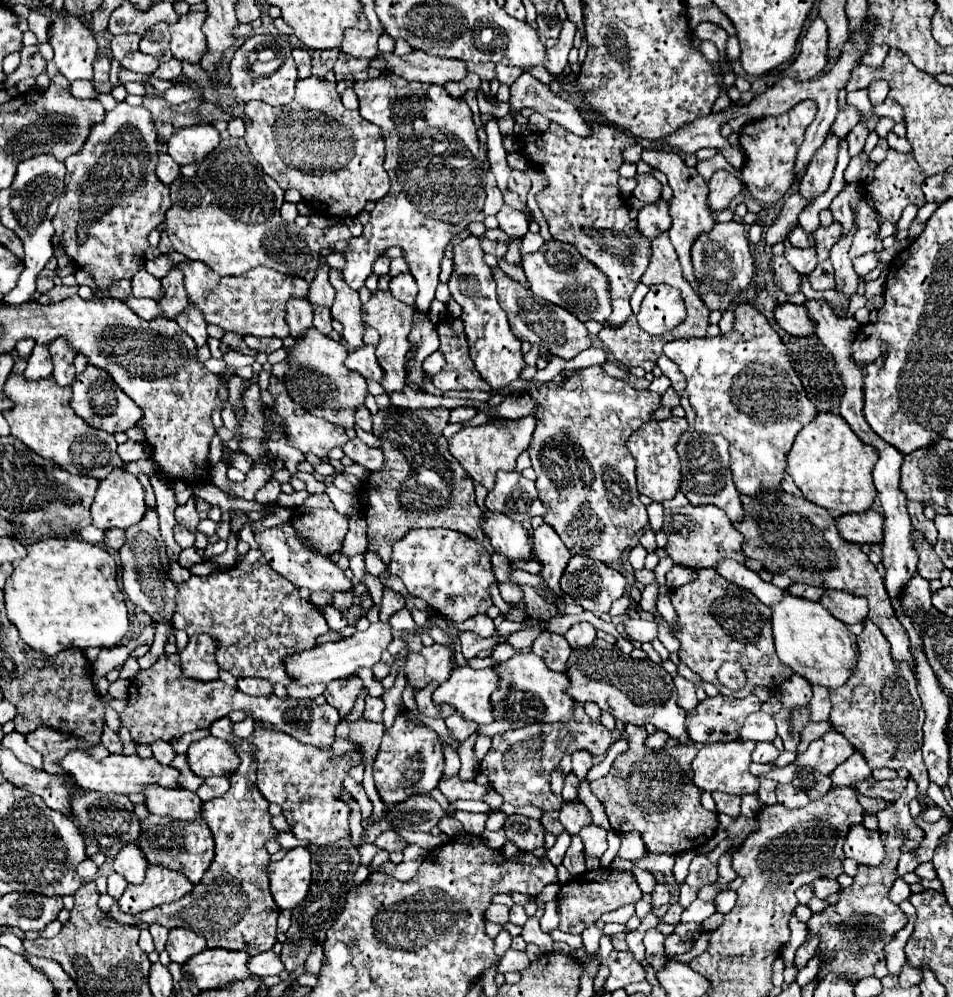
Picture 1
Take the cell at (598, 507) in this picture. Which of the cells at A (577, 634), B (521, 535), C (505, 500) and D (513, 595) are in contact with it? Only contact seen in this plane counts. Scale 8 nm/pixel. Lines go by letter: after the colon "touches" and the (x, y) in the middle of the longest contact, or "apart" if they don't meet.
A: apart
B: apart
C: touches (540, 499)
D: apart

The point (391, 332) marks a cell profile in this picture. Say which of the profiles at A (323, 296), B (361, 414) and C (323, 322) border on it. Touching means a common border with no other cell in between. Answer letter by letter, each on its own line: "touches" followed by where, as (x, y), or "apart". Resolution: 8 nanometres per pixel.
A: apart
B: apart
C: apart

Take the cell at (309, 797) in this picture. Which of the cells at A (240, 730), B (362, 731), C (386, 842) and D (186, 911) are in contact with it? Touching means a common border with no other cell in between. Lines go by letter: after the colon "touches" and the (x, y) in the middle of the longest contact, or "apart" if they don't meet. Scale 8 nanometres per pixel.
A: touches (252, 731)
B: touches (356, 742)
C: apart
D: touches (256, 772)

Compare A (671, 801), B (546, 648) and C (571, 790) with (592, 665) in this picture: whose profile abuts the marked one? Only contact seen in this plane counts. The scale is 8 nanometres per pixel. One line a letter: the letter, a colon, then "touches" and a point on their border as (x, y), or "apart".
A: touches (684, 745)
B: touches (567, 660)
C: apart

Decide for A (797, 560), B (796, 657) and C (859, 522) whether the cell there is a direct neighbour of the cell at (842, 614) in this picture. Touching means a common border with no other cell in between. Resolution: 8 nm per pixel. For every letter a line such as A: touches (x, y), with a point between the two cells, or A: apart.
A: touches (853, 593)
B: touches (831, 613)
C: apart

